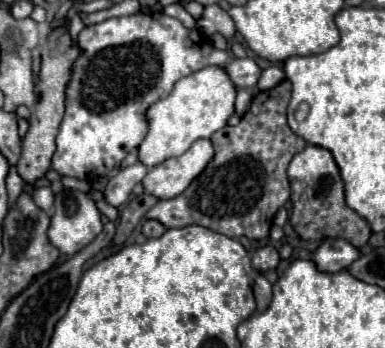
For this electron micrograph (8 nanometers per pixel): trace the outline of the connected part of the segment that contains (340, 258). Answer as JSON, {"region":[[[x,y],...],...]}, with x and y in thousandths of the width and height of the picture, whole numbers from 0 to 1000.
{"region":[[[842,690],[810,730],[810,753],[821,759],[821,770],[847,787],[899,776],[899,764],[919,753],[919,741],[930,741],[930,718],[899,690]]]}

